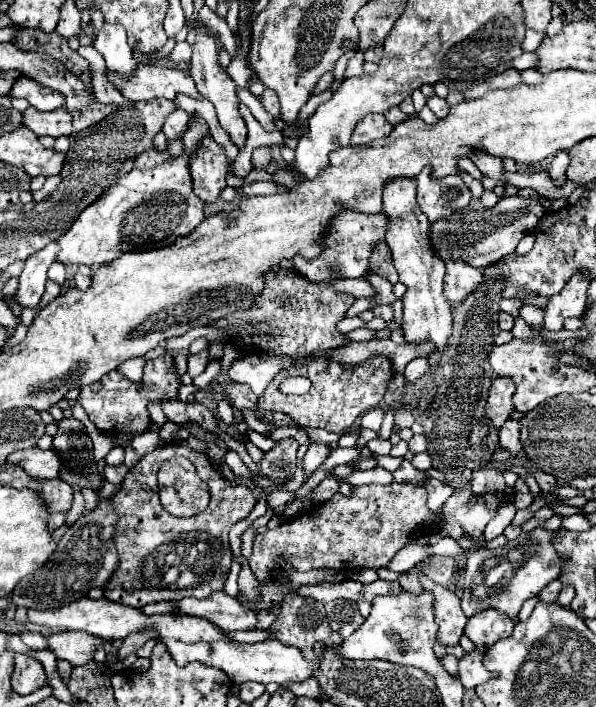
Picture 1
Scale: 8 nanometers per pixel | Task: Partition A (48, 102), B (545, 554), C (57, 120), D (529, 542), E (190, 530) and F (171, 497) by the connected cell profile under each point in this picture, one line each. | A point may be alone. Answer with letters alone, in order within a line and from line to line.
A
B D
C
E
F

